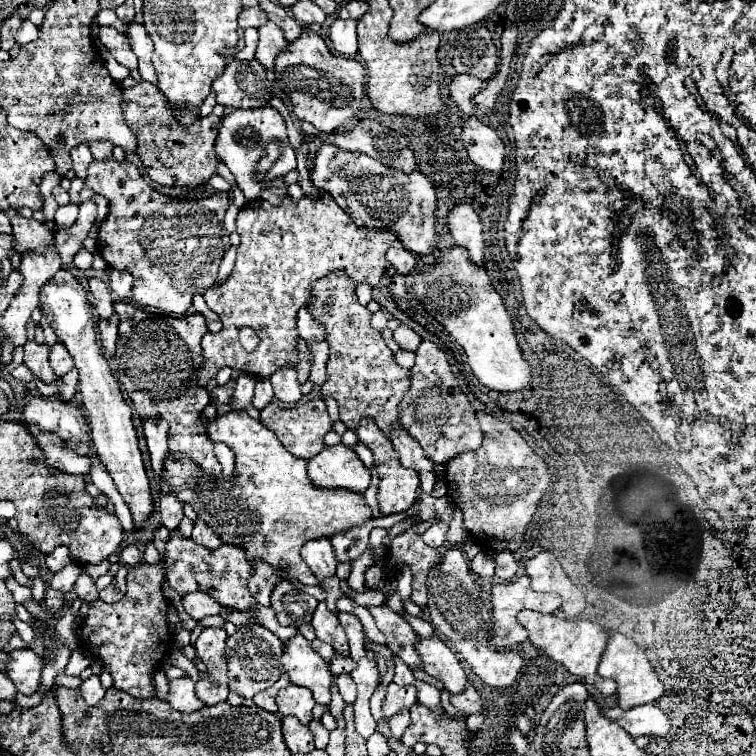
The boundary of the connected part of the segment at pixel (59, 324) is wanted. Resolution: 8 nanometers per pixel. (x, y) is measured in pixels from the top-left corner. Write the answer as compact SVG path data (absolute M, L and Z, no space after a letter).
M61 268L51 281L41 287L41 307L47 315L47 321L59 341L71 353L75 367L79 369L79 393L83 397L83 407L87 413L87 423L91 427L91 439L95 443L97 455L101 457L105 469L115 481L117 491L127 501L135 527L145 527L147 517L153 513L153 501L149 491L149 479L145 475L143 457L139 451L137 433L131 421L131 409L123 401L117 381L109 369L107 359L101 353L95 321L93 321L93 307L87 299L87 291L77 279L64 268Z

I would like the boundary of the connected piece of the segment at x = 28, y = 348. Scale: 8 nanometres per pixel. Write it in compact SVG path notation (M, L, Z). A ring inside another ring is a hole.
M27 341L25 345L25 357L23 357L23 365L29 367L35 377L39 377L45 383L55 381L55 373L51 371L49 365L49 353L51 347L47 343L37 343L37 341Z

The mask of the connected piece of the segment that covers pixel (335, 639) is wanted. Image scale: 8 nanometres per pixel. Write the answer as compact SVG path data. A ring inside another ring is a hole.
M319 601L315 613L313 613L313 621L311 621L317 639L331 643L337 651L341 653L349 653L347 649L347 637L343 633L343 627L339 625L339 619L333 611L327 609L325 601Z

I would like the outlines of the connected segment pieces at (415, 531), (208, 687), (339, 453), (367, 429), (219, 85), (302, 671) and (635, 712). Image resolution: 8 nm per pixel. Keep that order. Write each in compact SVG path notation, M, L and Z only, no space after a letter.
M421 521L409 531L397 535L389 547L389 559L393 561L393 567L407 565L413 573L413 603L419 607L427 605L425 579L429 571L443 561L443 549L433 549L423 543L423 533L429 525L429 521Z
M207 627L195 641L197 657L205 663L203 677L197 681L197 693L199 699L205 705L217 705L221 701L227 701L227 633L219 627Z
M343 443L331 445L331 447L325 445L323 451L319 451L315 457L309 459L309 479L317 487L343 487L343 489L363 493L369 487L371 469L363 465L363 461L357 457L357 453L351 447L347 447Z
M363 419L357 427L357 435L359 441L365 443L375 457L375 465L377 465L377 473L379 473L379 509L383 515L391 515L391 513L401 513L407 511L415 499L417 499L417 489L419 489L419 475L407 467L401 465L391 441L387 439L387 435L383 435L383 431L375 425L375 421L371 419Z
M233 61L225 73L213 81L217 103L233 109L259 109L271 101L267 71L257 61Z
M297 633L289 641L281 657L281 665L289 673L293 685L307 687L321 705L331 703L331 685L335 677L323 657L313 651L311 643L303 635Z
M655 703L639 705L635 709L623 711L621 707L611 707L603 711L605 717L617 721L631 737L641 735L667 735L671 731L671 717Z

